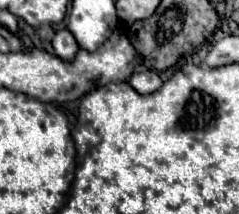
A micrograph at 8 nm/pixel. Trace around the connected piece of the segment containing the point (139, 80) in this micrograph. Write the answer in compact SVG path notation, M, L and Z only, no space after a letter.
M140 69L140 71L136 71L136 73L130 77L130 85L132 85L138 93L146 95L146 93L154 93L156 89L160 89L162 79L160 79L154 71Z

